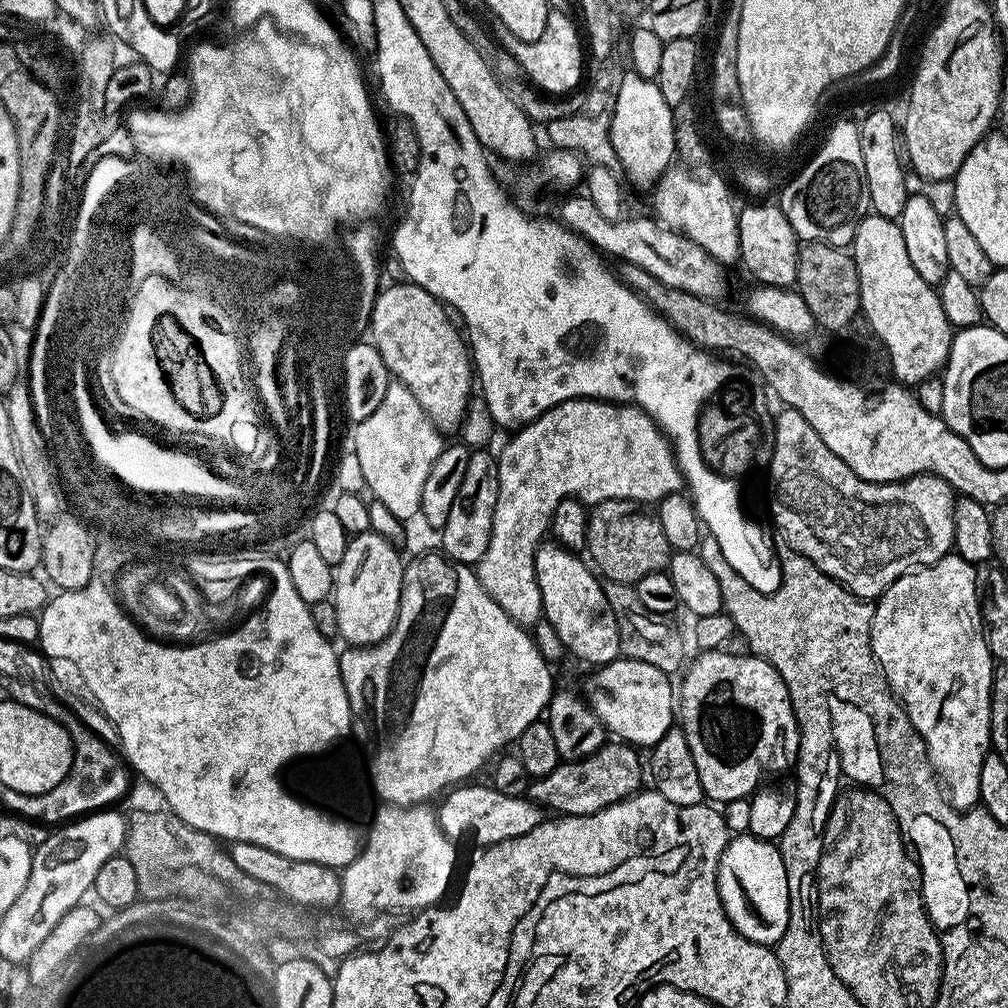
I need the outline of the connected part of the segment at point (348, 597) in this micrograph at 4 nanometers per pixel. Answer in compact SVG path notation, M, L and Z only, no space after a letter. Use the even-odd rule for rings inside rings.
M356 534L351 537L346 546L346 554L342 554L342 562L335 565L334 568L334 587L330 597L331 603L336 603L336 628L345 636L349 641L347 642L352 646L371 646L382 642L390 634L390 630L394 625L396 625L396 615L400 609L400 591L402 590L402 582L404 581L404 565L405 561L400 560L400 556L396 553L397 545L390 540L383 540L381 536L372 534Z

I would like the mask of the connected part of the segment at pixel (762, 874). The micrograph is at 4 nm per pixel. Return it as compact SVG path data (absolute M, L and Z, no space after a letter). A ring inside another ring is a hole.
M751 834L733 835L718 862L716 885L728 921L750 942L775 946L786 930L788 894L786 869L775 843Z

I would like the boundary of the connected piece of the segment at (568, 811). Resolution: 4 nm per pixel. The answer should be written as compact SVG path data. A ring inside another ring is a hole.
M606 742L594 754L581 760L561 762L550 774L535 777L527 788L527 799L561 816L595 814L606 806L641 791L642 756L633 745ZM616 743L616 744L612 744Z

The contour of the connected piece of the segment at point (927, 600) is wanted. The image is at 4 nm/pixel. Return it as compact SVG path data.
M958 554L943 556L938 562L929 564L927 568L917 568L900 576L886 591L875 601L872 618L872 648L873 656L880 666L881 672L892 685L897 700L904 705L910 722L916 727L916 733L922 737L928 748L928 758L932 761L935 775L942 781L946 789L946 796L951 801L952 807L957 810L967 810L980 804L980 791L978 790L978 774L982 774L982 762L990 751L992 735L990 734L990 712L992 702L992 677L994 675L994 659L985 635L984 618L981 616L982 592L976 589L977 565L963 560Z

